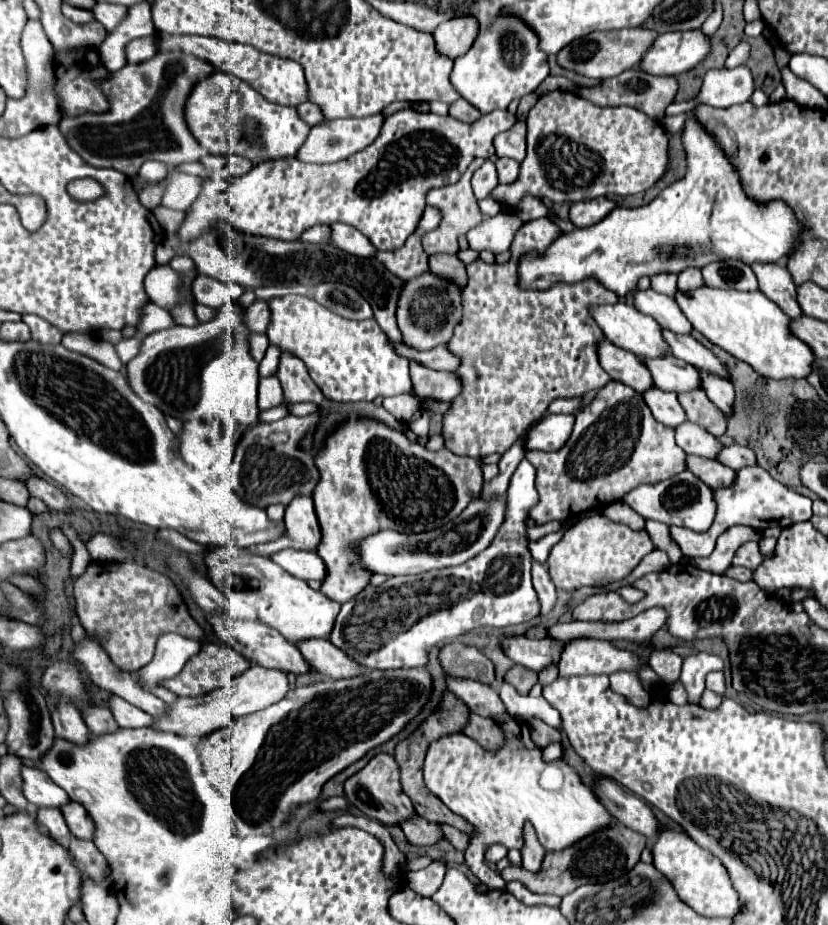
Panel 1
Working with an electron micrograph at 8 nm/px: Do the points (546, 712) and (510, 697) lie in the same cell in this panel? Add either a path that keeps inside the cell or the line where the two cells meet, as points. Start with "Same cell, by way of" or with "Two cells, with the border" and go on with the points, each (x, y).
Same cell, by way of (528, 707)

